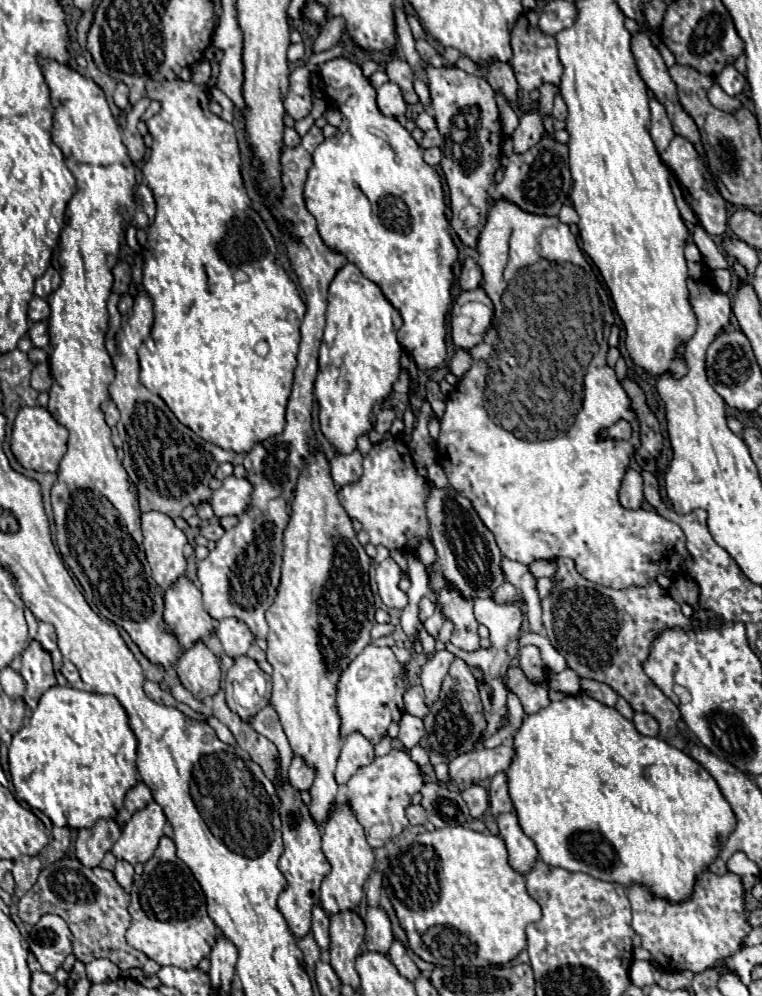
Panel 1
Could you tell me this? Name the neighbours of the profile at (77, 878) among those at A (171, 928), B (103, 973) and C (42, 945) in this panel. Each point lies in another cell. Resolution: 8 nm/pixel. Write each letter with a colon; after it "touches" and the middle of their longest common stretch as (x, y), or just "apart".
A: touches (129, 927)
B: touches (112, 962)
C: touches (64, 921)

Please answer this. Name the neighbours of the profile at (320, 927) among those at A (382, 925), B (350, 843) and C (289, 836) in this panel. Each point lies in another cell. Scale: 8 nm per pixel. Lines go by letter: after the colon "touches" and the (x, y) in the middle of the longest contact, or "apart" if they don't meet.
A: apart
B: touches (323, 910)
C: touches (311, 917)

